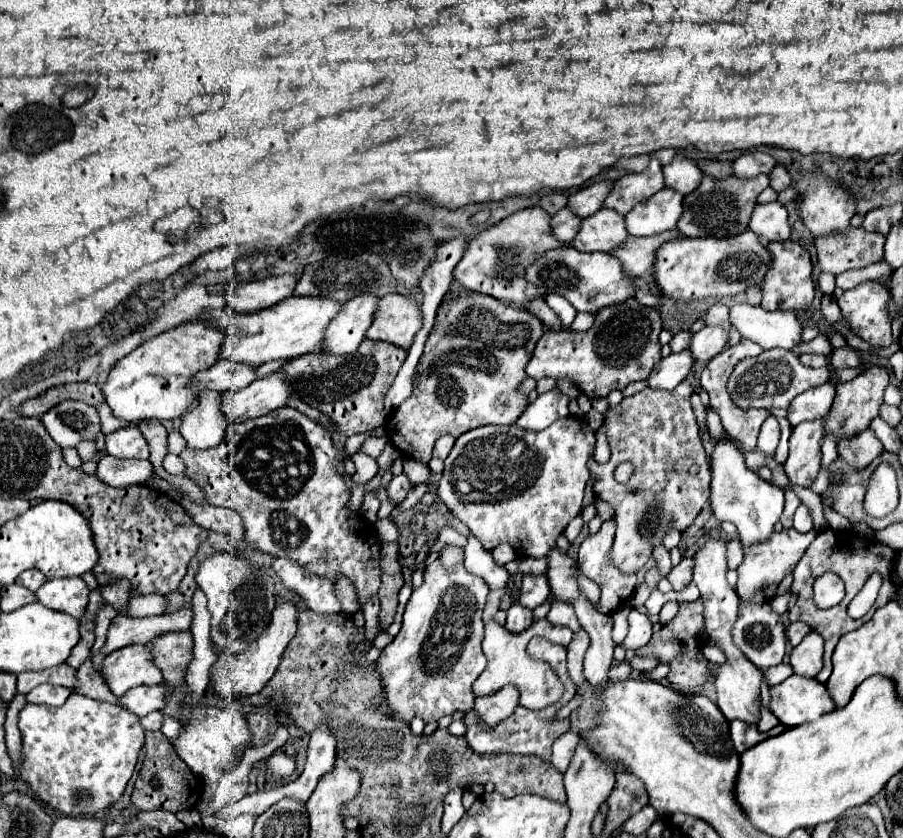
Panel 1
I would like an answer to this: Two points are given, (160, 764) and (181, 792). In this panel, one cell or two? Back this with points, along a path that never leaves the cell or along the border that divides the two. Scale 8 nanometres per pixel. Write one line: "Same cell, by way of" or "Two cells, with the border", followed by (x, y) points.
Same cell, by way of (167, 779)

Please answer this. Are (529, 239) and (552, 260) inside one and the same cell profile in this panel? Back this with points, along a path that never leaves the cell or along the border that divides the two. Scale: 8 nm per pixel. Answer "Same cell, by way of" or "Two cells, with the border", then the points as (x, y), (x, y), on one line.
Two cells, with the border (525, 273), (527, 267), (530, 267), (534, 260), (537, 260), (547, 251), (568, 246)

